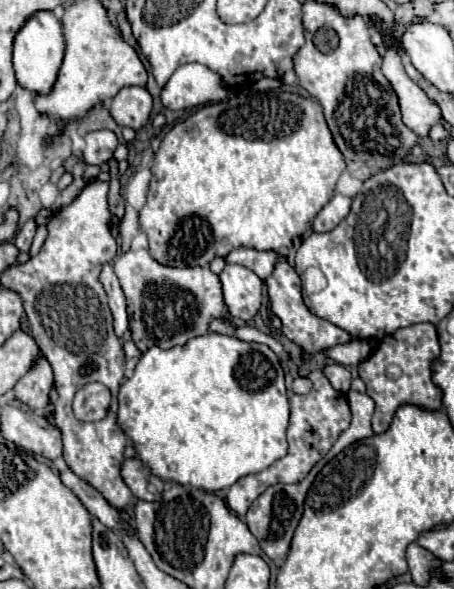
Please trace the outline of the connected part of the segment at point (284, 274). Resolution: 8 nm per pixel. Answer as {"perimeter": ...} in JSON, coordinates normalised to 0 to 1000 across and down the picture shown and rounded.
{"perimeter":[[[626,435],[612,438],[612,448],[599,462],[599,469],[586,475],[586,486],[590,486],[590,499],[595,499],[595,516],[599,516],[599,530],[621,543],[621,567],[643,577],[648,584],[665,587],[674,598],[714,598],[714,594],[727,594],[731,587],[744,587],[744,584],[762,584],[775,577],[775,570],[736,553],[731,547],[714,543],[714,540],[700,540],[692,537],[670,509],[665,509],[665,482],[661,482],[661,469],[652,465],[652,458],[630,445]]]}

